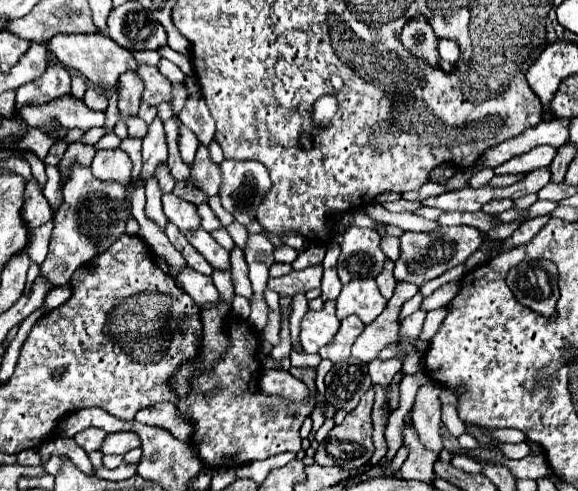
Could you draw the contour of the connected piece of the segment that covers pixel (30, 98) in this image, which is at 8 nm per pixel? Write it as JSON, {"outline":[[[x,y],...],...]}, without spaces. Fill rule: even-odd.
{"outline":[[[48,65],[42,77],[16,89],[16,109],[24,105],[44,105],[70,95],[70,73],[62,65]]]}

